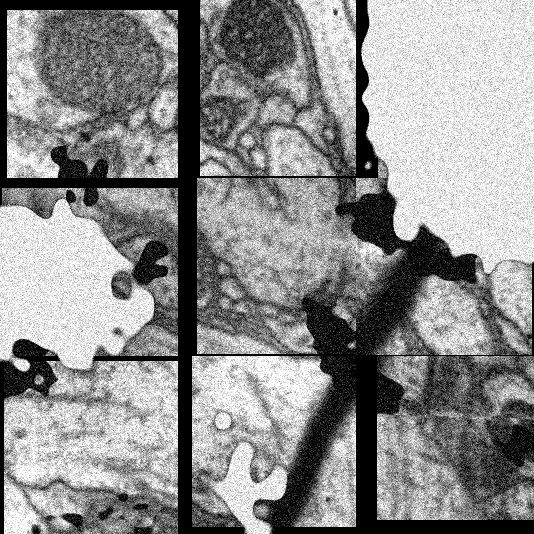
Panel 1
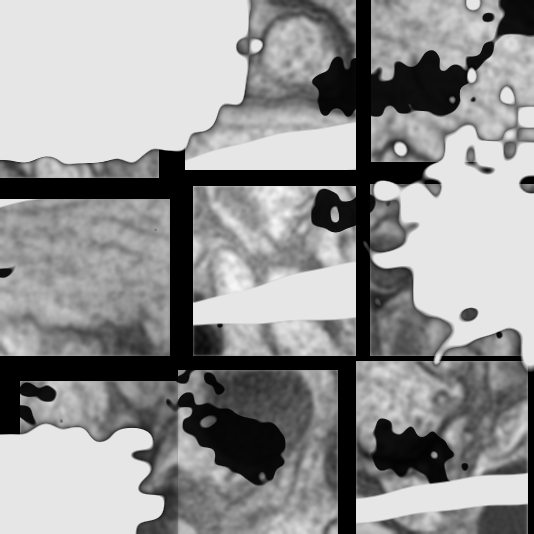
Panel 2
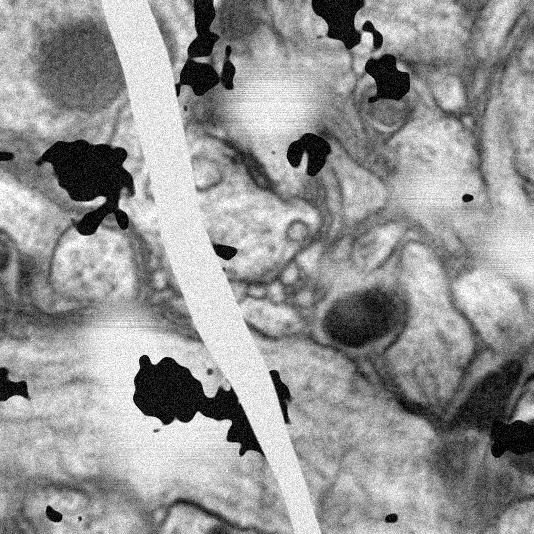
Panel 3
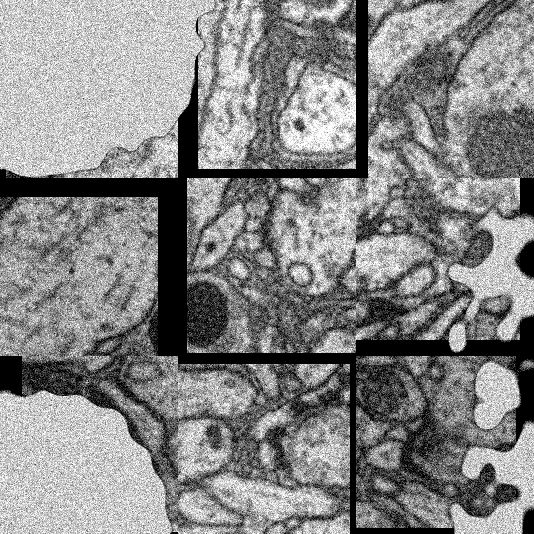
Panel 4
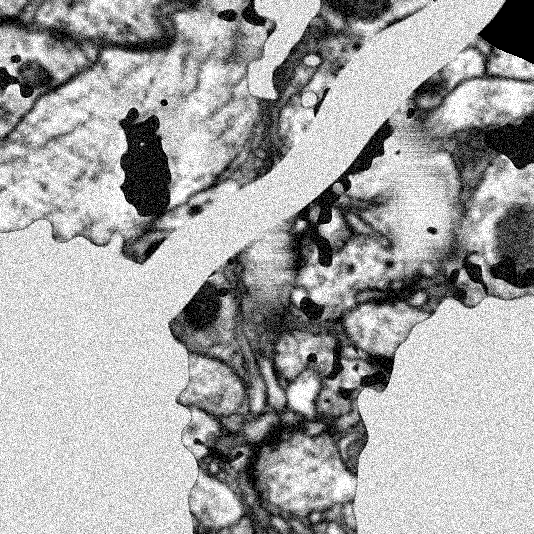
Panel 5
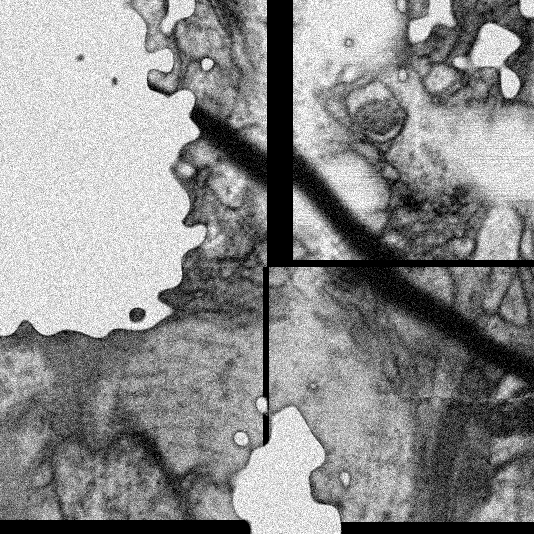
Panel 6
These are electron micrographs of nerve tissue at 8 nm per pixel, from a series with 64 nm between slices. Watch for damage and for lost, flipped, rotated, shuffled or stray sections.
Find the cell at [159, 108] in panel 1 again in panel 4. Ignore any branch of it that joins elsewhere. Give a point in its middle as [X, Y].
[428, 176]

